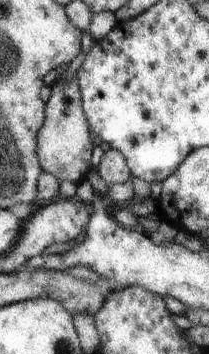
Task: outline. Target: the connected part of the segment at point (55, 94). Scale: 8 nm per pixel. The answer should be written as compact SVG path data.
M73 74L69 79L63 79L61 75L50 85L50 89L49 99L44 102L44 120L35 137L35 153L43 171L51 173L57 181L78 184L91 168L89 159L94 146L83 115L77 77Z

